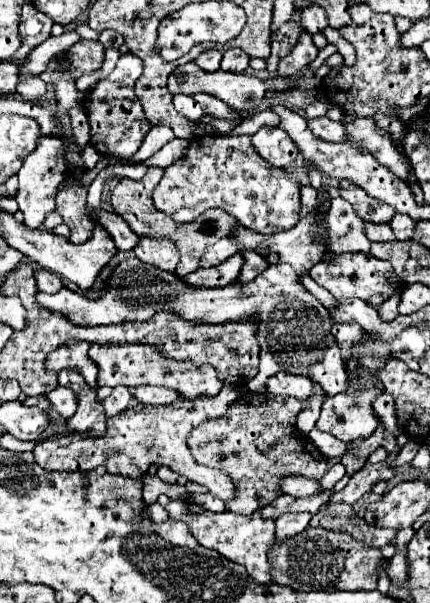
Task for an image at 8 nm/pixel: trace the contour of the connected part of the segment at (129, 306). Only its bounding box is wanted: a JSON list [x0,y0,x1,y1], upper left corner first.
[36,214,348,396]

